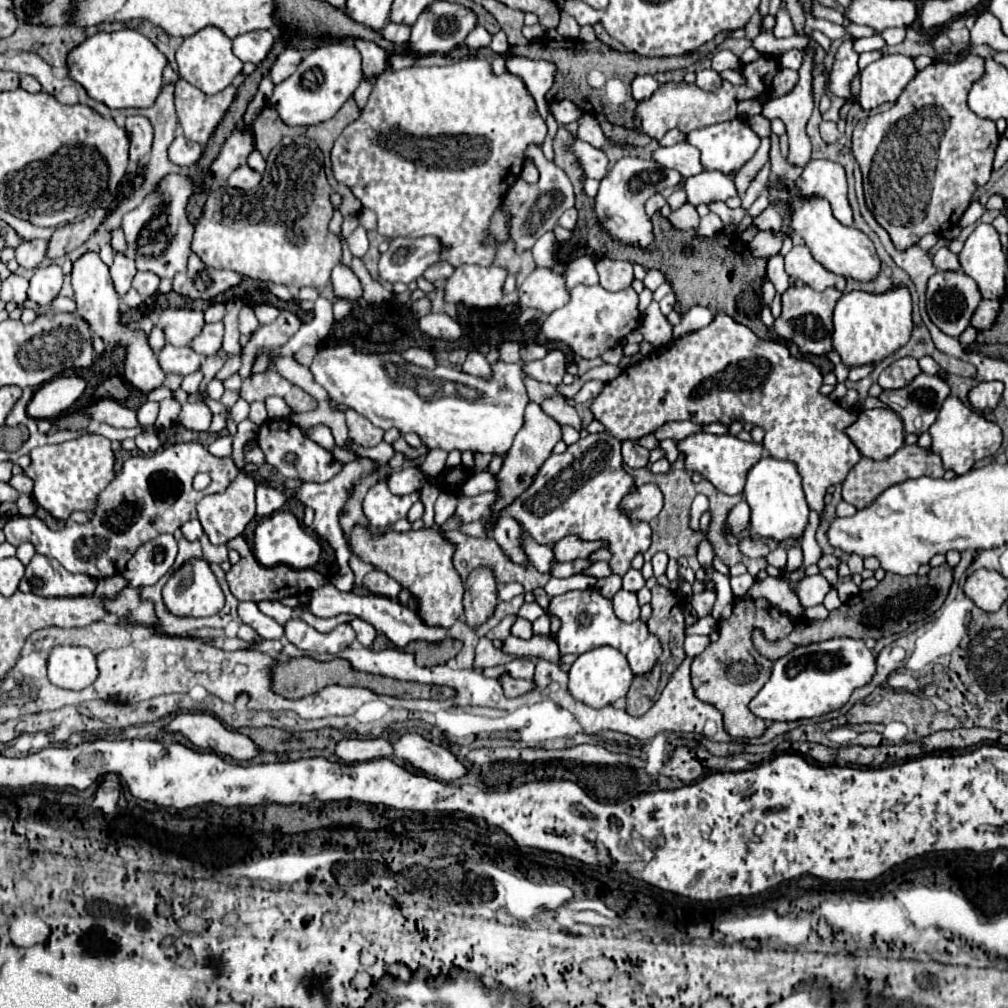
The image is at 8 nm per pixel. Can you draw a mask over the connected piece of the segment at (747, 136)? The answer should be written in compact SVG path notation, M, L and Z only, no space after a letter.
M733 118L729 122L721 122L703 130L693 130L687 134L687 142L701 152L701 164L707 170L719 170L725 176L735 174L747 160L751 160L753 154L757 152L757 146L761 144L759 136L741 118Z

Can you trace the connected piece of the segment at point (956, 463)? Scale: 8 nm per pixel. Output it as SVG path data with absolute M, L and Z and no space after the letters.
M949 396L945 400L943 408L937 414L937 420L929 428L929 434L933 438L931 450L941 456L945 470L953 470L955 474L969 472L977 460L995 456L1001 446L1001 428L995 422L989 422L981 414L973 412L973 408L967 408L955 396Z

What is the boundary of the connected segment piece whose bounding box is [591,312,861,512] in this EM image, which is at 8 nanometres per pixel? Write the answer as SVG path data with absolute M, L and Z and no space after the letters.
M719 312L713 324L667 342L665 346L649 352L641 362L625 368L615 380L607 382L603 392L593 400L591 410L595 418L619 440L635 440L645 434L653 434L661 424L673 420L691 420L695 424L721 422L725 426L733 422L751 422L765 430L763 446L773 458L789 460L797 464L803 478L803 492L811 510L823 508L825 490L841 484L849 470L861 460L861 452L843 432L843 428L855 422L855 412L841 408L829 396L821 394L821 372L805 358L791 356L789 348L781 342L761 340L747 326L737 324L731 316Z

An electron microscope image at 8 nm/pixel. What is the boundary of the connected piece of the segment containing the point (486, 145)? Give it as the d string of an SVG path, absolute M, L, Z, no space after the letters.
M465 58L465 60L459 60L457 64L451 64L451 66L429 66L429 68L411 66L411 68L403 68L397 72L383 72L375 82L375 88L373 88L373 92L371 92L371 96L363 108L363 114L353 124L349 124L341 132L341 136L335 140L335 144L331 148L331 166L333 166L333 174L335 174L337 182L345 184L353 192L353 196L357 200L361 200L363 208L369 208L377 214L377 220L379 220L377 232L383 234L385 238L393 240L397 236L405 236L405 238L435 236L441 242L441 252L439 252L441 260L449 262L451 266L461 266L461 264L491 266L495 260L495 254L497 254L497 240L489 238L491 218L499 210L499 206L503 204L503 198L505 198L509 186L521 174L523 162L527 158L525 156L527 146L529 144L543 146L545 138L547 138L545 120L539 116L537 104L535 104L531 92L527 90L525 82L511 72L505 72L501 76L493 74L487 58Z

